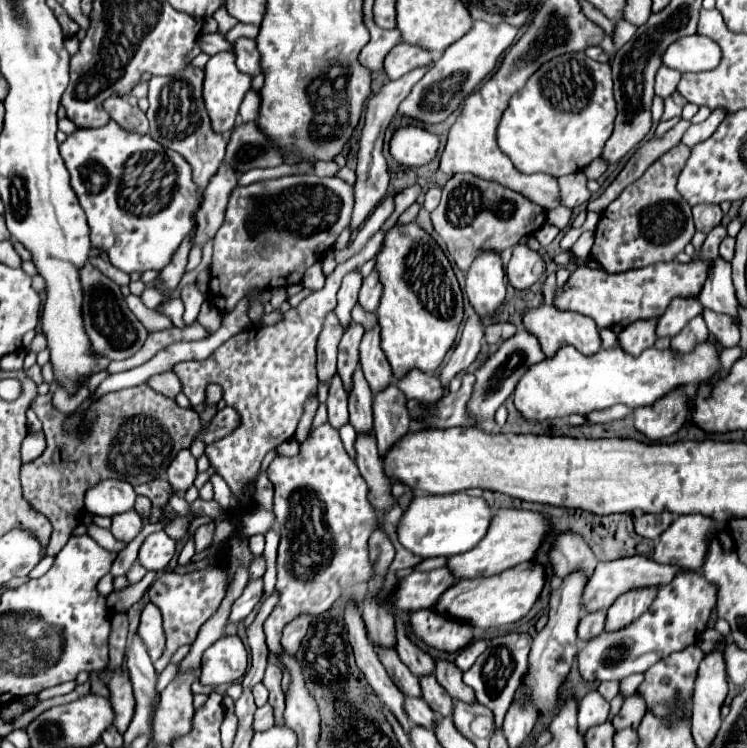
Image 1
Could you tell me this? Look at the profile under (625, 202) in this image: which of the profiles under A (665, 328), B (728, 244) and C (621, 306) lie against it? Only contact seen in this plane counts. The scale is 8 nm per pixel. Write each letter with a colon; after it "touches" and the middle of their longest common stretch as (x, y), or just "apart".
A: apart
B: apart
C: touches (637, 268)

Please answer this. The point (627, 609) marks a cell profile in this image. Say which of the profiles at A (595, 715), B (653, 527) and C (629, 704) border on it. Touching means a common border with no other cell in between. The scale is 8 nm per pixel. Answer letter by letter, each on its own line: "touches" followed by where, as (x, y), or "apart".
A: apart
B: apart
C: apart

